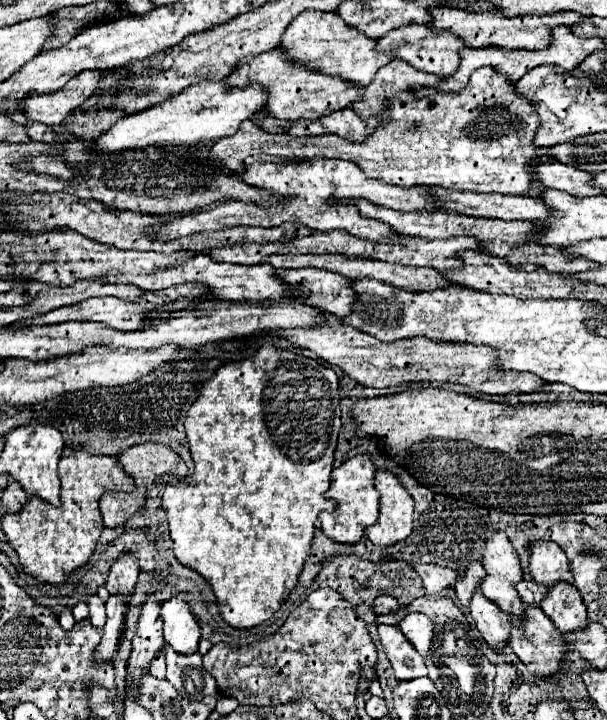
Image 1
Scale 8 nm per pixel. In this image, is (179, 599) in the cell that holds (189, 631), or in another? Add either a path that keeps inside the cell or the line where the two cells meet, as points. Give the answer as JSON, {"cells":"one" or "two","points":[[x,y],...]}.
{"cells":"one","points":[[176,618]]}

